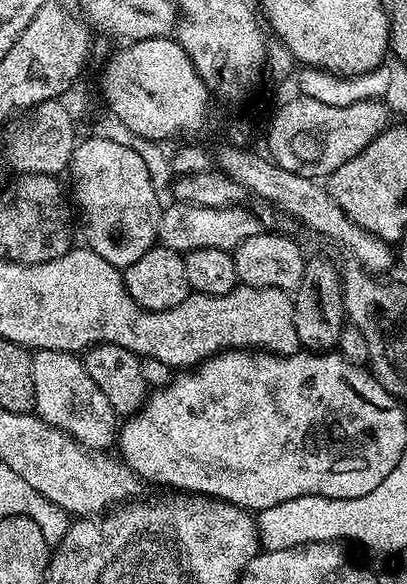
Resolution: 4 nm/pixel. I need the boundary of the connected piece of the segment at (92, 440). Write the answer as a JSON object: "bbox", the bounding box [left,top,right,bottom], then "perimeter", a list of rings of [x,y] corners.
{"bbox":[31,348,119,449],"perimeter":[[[42,348],[36,349],[32,353],[32,358],[31,378],[35,386],[33,407],[36,415],[52,428],[63,430],[87,449],[112,449],[119,431],[119,417],[111,402],[107,402],[103,390],[95,386],[95,378],[87,374],[84,359],[71,352]]]}

